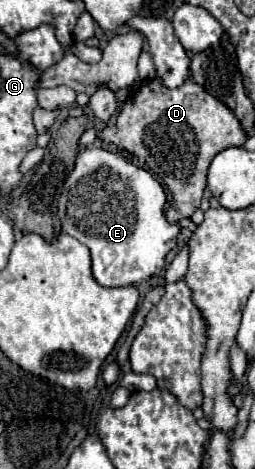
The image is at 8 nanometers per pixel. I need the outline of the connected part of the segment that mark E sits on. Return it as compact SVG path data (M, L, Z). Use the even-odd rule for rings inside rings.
M87 147L65 181L57 213L63 231L89 247L95 281L103 287L125 287L159 275L165 255L177 245L181 229L165 219L165 203L163 187L147 169L135 167L121 153Z

